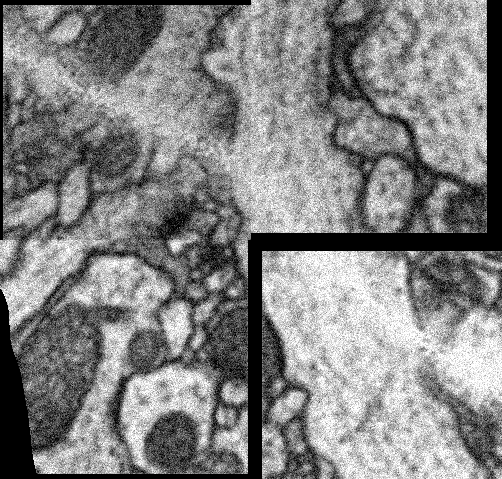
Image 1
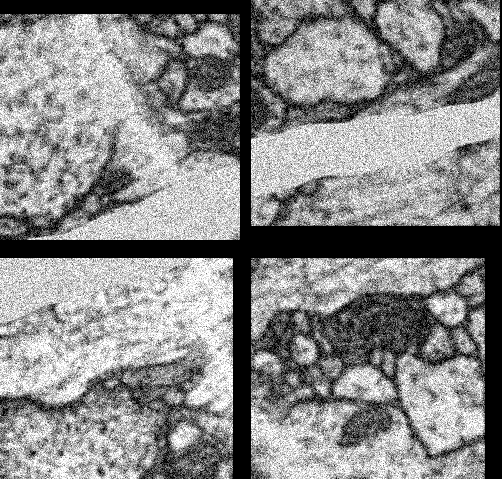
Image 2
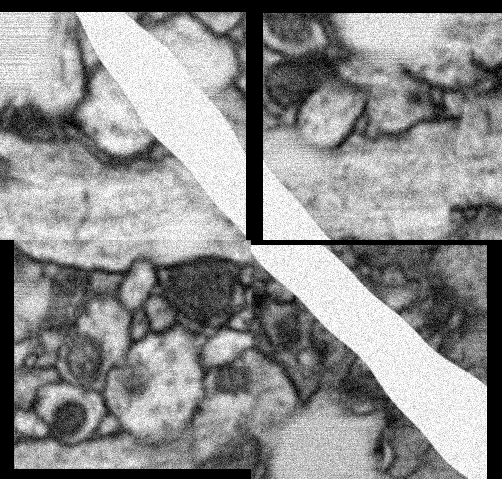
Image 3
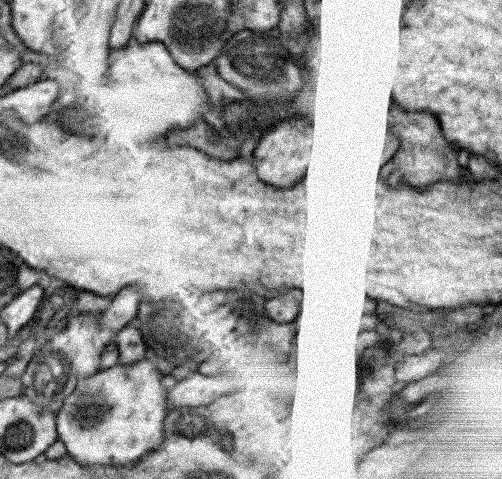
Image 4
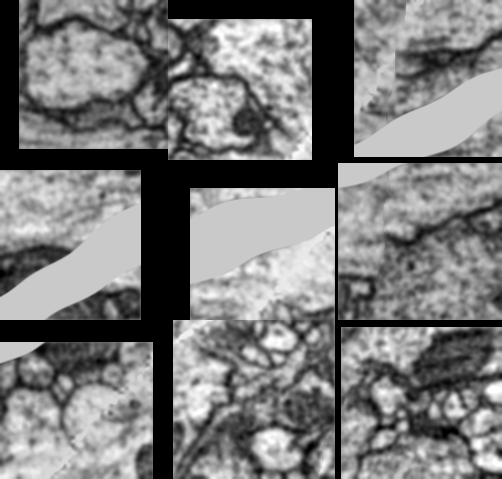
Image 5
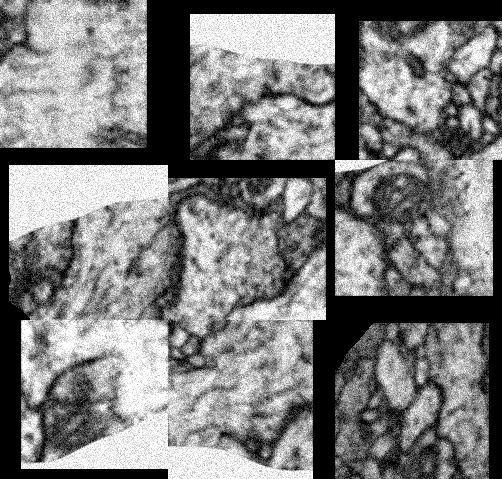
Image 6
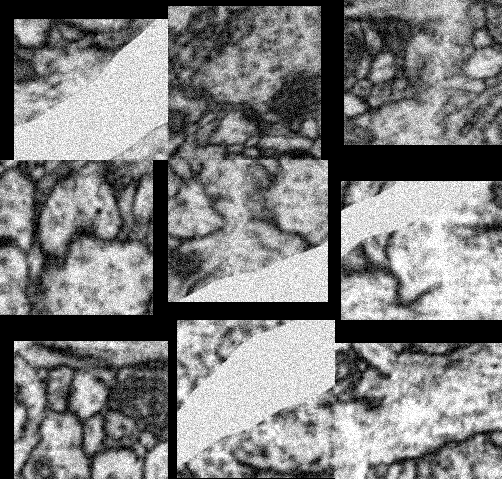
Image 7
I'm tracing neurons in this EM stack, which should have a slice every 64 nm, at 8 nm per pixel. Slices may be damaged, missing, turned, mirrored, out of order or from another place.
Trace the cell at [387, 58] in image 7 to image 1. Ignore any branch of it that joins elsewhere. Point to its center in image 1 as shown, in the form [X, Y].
[214, 281]

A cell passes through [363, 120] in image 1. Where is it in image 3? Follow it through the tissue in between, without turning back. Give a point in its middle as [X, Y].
[395, 102]

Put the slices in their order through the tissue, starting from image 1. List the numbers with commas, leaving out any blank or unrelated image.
1, 6, 4, 3, 2, 5, 7

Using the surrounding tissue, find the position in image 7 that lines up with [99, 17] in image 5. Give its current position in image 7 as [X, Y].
[102, 223]

